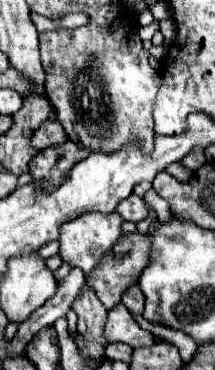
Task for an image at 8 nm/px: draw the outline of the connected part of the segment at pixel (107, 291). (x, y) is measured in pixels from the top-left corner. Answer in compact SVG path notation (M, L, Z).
M138 231L134 233L126 233L120 243L116 243L116 255L112 255L112 259L104 259L104 267L96 267L96 271L90 271L88 275L88 285L94 287L98 299L104 303L104 307L110 311L114 309L118 303L120 303L120 297L122 293L136 285L140 273L144 271L144 267L148 267L150 263L150 251L152 251L152 243L150 243L150 237L148 235L142 235Z

